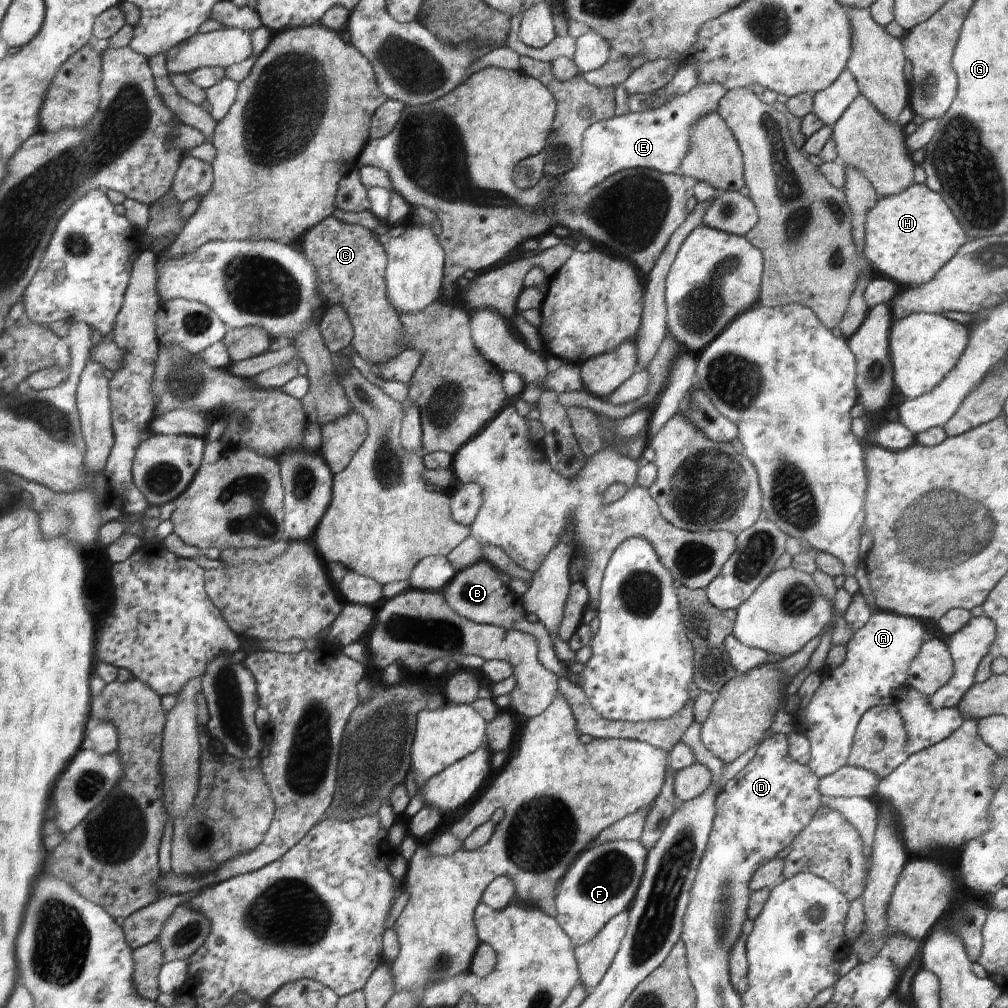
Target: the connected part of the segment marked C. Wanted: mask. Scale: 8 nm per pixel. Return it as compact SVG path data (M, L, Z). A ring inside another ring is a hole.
M332 216L311 228L298 242L306 260L312 262L318 272L324 302L327 306L338 304L348 313L354 329L350 345L362 360L378 365L396 356L400 352L403 324L384 294L387 254L382 244L372 238L367 228L346 224Z

